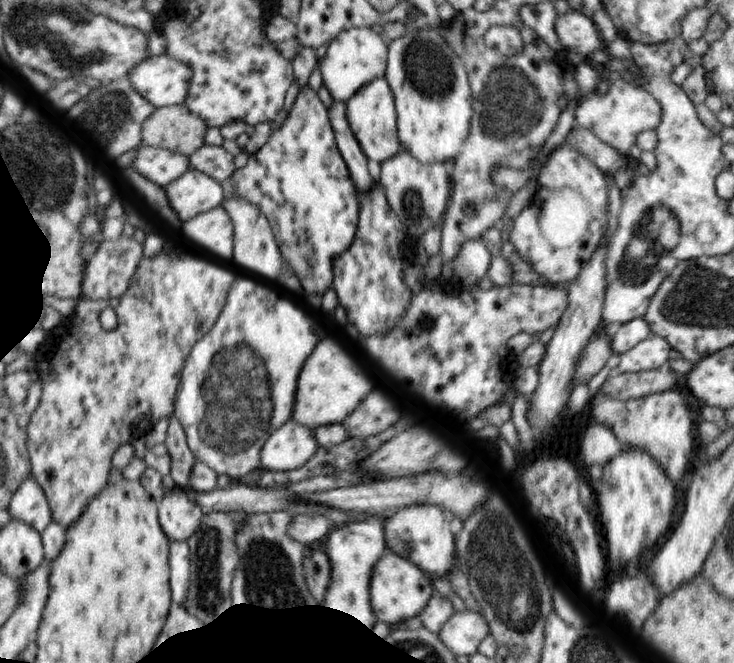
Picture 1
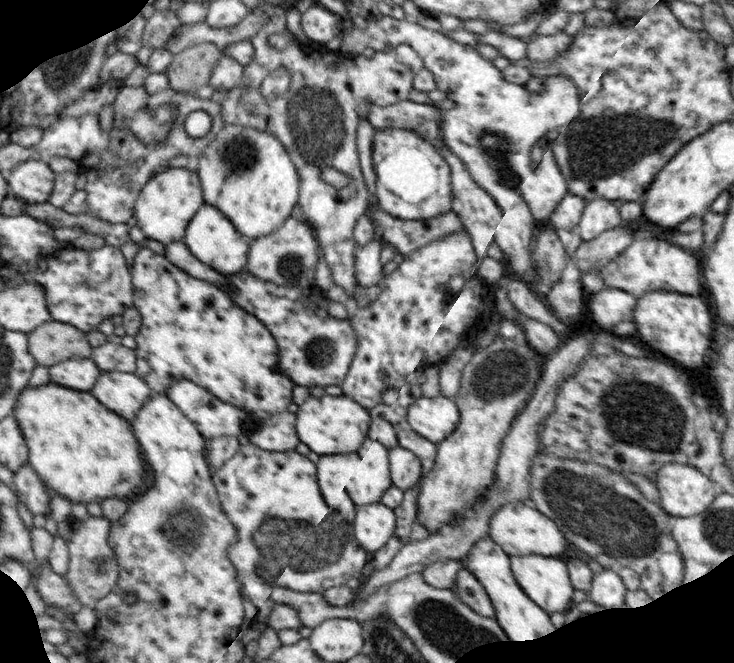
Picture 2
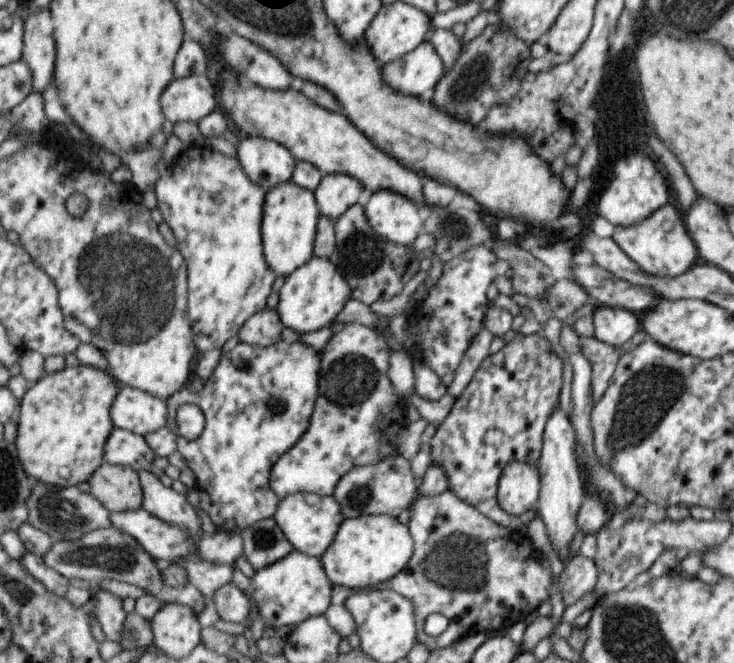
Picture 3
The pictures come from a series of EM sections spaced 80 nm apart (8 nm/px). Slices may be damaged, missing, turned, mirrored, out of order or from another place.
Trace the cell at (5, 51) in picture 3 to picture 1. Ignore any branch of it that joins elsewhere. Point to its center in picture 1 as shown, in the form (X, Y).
(19, 550)

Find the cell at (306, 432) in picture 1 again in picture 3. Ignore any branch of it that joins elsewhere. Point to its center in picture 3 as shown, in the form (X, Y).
(267, 163)

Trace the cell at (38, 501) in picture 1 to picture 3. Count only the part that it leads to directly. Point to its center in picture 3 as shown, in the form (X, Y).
(6, 85)

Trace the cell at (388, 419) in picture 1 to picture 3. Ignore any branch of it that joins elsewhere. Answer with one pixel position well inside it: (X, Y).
(335, 194)

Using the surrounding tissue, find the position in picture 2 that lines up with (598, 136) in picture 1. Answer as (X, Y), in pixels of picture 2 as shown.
(388, 101)

